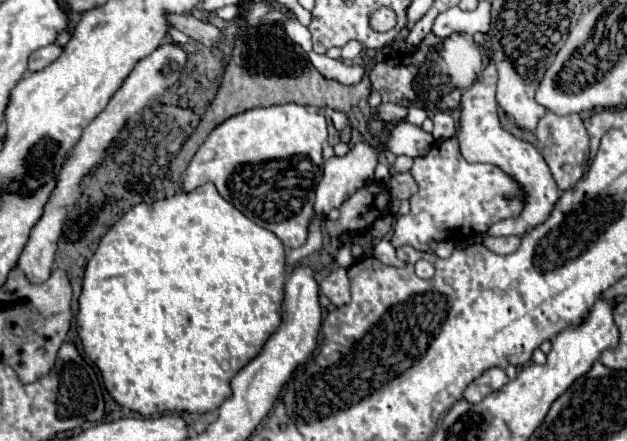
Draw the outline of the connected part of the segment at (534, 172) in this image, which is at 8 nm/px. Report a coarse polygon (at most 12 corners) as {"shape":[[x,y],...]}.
{"shape":[[497,68],[463,94],[467,162],[499,166],[525,188],[521,216],[475,236],[523,236],[547,220],[561,190],[537,148],[501,128]]}

